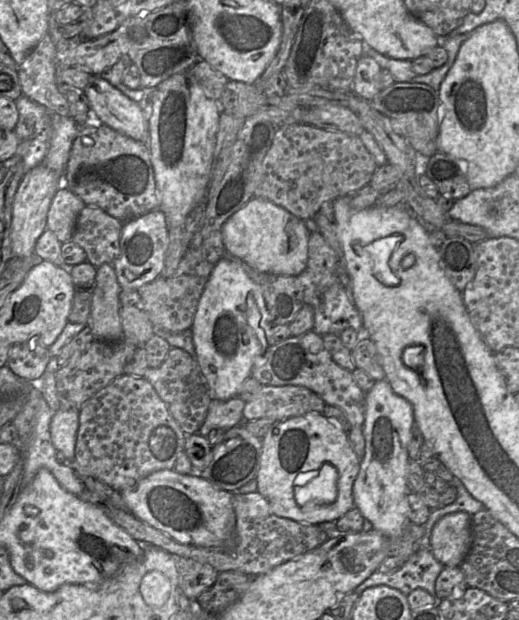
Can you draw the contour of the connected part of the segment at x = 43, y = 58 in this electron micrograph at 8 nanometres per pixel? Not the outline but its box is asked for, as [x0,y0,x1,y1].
[17,33,70,117]

